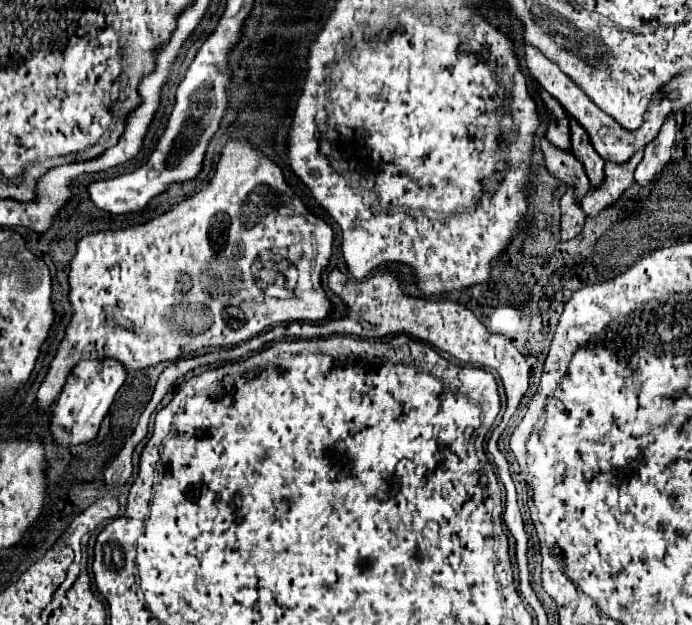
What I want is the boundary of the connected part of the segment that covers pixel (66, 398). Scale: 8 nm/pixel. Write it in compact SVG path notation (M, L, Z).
M103 358L103 360L85 360L77 362L71 374L67 376L65 388L57 400L57 408L51 420L51 434L59 446L75 446L81 442L89 442L97 436L99 424L107 414L109 406L115 400L117 390L123 386L127 378L127 370L119 360Z

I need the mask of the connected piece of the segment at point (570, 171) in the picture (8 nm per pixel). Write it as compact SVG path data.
M545 138L541 140L541 150L549 174L553 174L557 180L571 186L575 190L575 202L581 204L581 198L589 192L589 180L585 178L585 168L581 166L581 162L577 162L573 154L565 154L563 150L557 150Z

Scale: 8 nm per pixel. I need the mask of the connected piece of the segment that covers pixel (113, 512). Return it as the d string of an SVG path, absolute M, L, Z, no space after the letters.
M101 498L97 500L93 506L89 506L79 518L75 518L75 526L83 524L87 526L87 532L83 534L81 538L81 544L87 544L89 538L95 534L95 530L99 528L99 524L103 524L105 520L109 518L115 518L119 512L119 502L117 500L107 500L107 498Z

